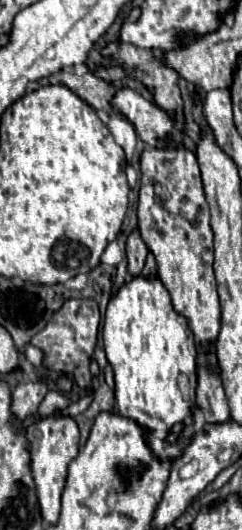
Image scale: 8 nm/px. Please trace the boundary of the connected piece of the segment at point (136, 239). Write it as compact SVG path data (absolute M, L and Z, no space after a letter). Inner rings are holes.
M134 229L126 241L126 255L128 255L128 271L130 275L140 275L142 273L142 267L144 267L144 261L146 261L146 253L148 253L148 247L146 243L142 241L142 235L138 229Z

